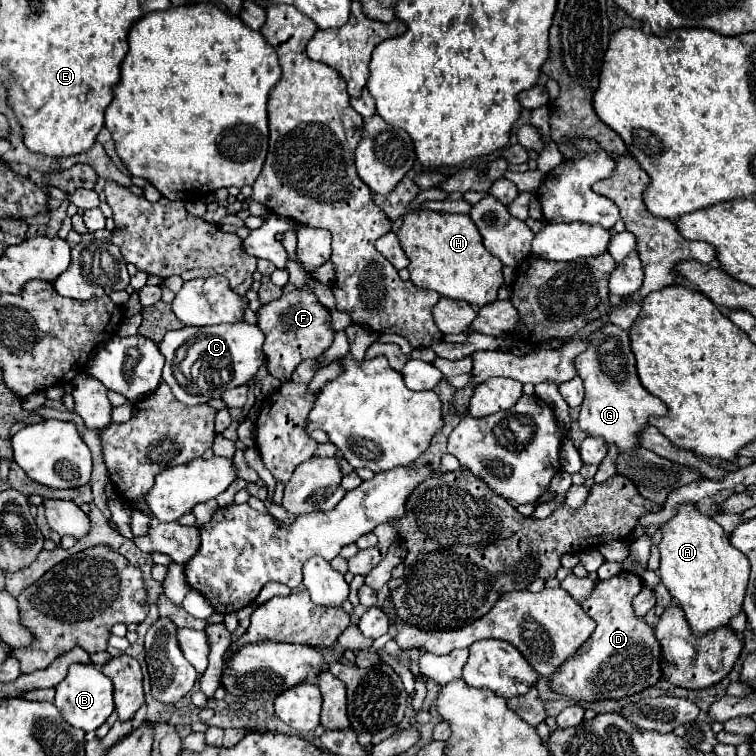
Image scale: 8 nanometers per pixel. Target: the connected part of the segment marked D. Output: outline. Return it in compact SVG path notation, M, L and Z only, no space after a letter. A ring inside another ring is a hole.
M619 572L609 580L601 580L591 598L581 602L583 610L597 622L595 632L581 646L575 658L569 658L557 674L551 676L551 688L577 702L595 702L609 698L623 698L643 688L653 686L661 678L659 670L659 642L653 628L633 614L633 598L643 590L643 582L633 572Z

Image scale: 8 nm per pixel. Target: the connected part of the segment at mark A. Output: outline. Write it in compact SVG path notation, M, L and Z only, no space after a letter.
M679 506L679 514L663 524L663 530L659 576L673 600L683 608L689 628L695 636L705 636L727 626L743 610L749 580L747 556L733 548L723 528L713 518L695 510L695 506Z

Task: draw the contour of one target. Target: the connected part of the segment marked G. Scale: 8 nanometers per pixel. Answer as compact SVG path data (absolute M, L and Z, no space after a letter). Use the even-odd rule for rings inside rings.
M605 324L591 338L589 348L577 356L575 360L577 372L585 384L585 400L579 412L579 428L589 436L603 438L605 444L615 444L617 450L633 452L641 448L641 432L649 426L651 418L667 416L667 406L649 394L635 368L635 354L631 350L631 342L625 330L615 324Z

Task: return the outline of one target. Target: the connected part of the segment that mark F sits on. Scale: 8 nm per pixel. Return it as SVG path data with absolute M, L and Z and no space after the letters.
M293 284L283 288L283 296L259 308L257 326L265 332L263 352L267 356L267 370L279 380L291 380L293 370L307 358L319 358L333 342L329 310L323 308L309 288L297 290Z

